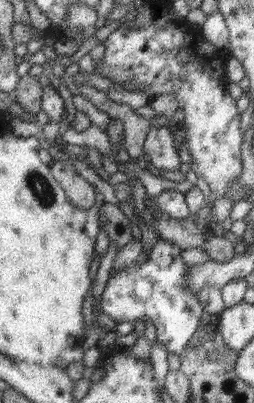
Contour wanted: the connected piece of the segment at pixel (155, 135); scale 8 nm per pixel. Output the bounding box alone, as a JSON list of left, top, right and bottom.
[143,126,181,176]

